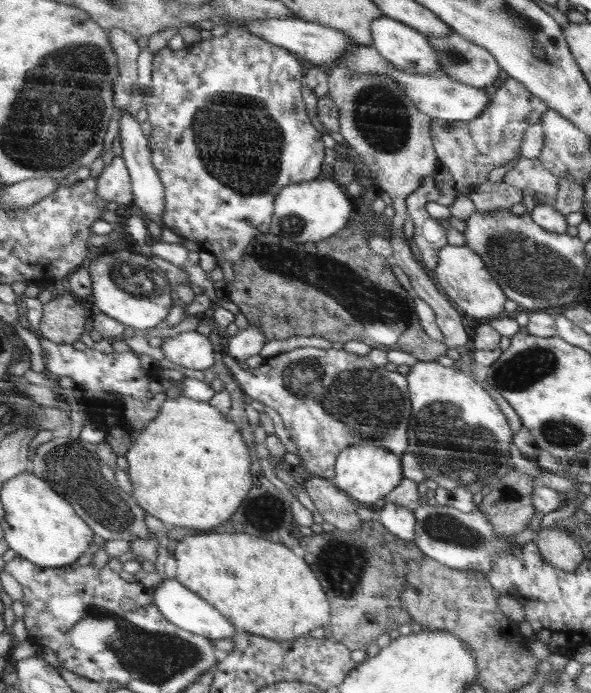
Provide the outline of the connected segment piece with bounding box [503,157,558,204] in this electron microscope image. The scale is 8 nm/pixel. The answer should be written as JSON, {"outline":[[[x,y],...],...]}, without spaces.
{"outline":[[[520,158],[516,166],[506,173],[503,182],[519,188],[532,188],[537,197],[552,196],[552,204],[557,197],[558,175],[546,170],[539,158]]]}

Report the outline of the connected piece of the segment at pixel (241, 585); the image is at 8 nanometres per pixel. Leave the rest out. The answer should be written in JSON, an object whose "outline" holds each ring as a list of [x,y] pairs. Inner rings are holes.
{"outline":[[[200,532],[172,543],[171,556],[176,559],[176,580],[216,607],[237,630],[284,642],[305,637],[306,632],[326,624],[332,616],[332,606],[328,606],[318,578],[308,564],[284,544],[254,538],[250,534]]]}

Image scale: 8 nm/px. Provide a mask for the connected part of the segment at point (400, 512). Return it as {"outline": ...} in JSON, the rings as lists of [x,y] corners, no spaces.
{"outline":[[[386,503],[381,510],[376,512],[376,520],[398,539],[414,541],[416,538],[416,518],[412,511],[396,504]]]}

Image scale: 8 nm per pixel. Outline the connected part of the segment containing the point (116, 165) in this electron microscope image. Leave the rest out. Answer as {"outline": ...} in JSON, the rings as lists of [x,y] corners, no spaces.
{"outline":[[[122,156],[114,158],[109,167],[103,170],[98,182],[98,193],[108,202],[120,205],[132,202],[131,178]]]}

